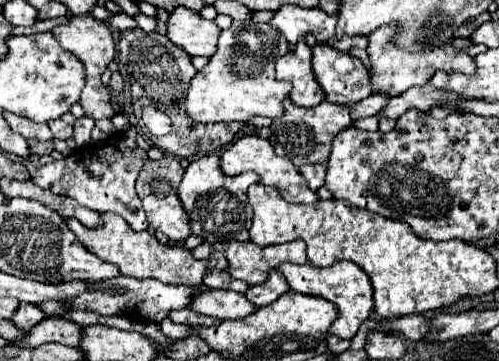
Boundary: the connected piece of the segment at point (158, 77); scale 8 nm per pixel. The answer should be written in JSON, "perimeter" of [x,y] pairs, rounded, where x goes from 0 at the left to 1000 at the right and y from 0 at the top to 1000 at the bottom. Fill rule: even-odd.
{"perimeter":[[[275,78],[275,83],[246,83],[238,94],[234,155],[242,194],[251,194],[263,227],[263,288],[275,332],[283,332],[283,305],[303,288],[343,327],[347,371],[367,355],[399,349],[399,338],[383,332],[367,299],[379,227],[395,205],[391,183],[383,177],[383,155],[367,133],[355,133],[335,100],[323,100],[319,89],[295,94],[283,78]]]}

